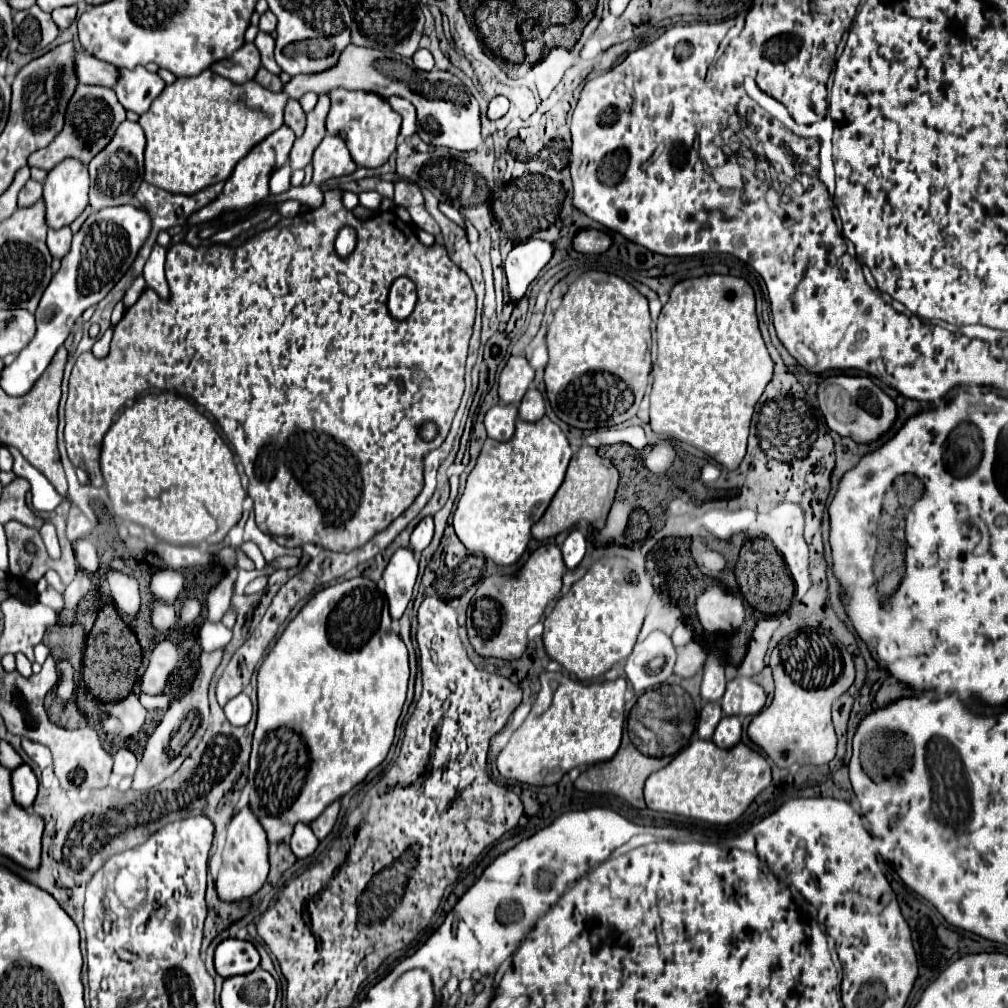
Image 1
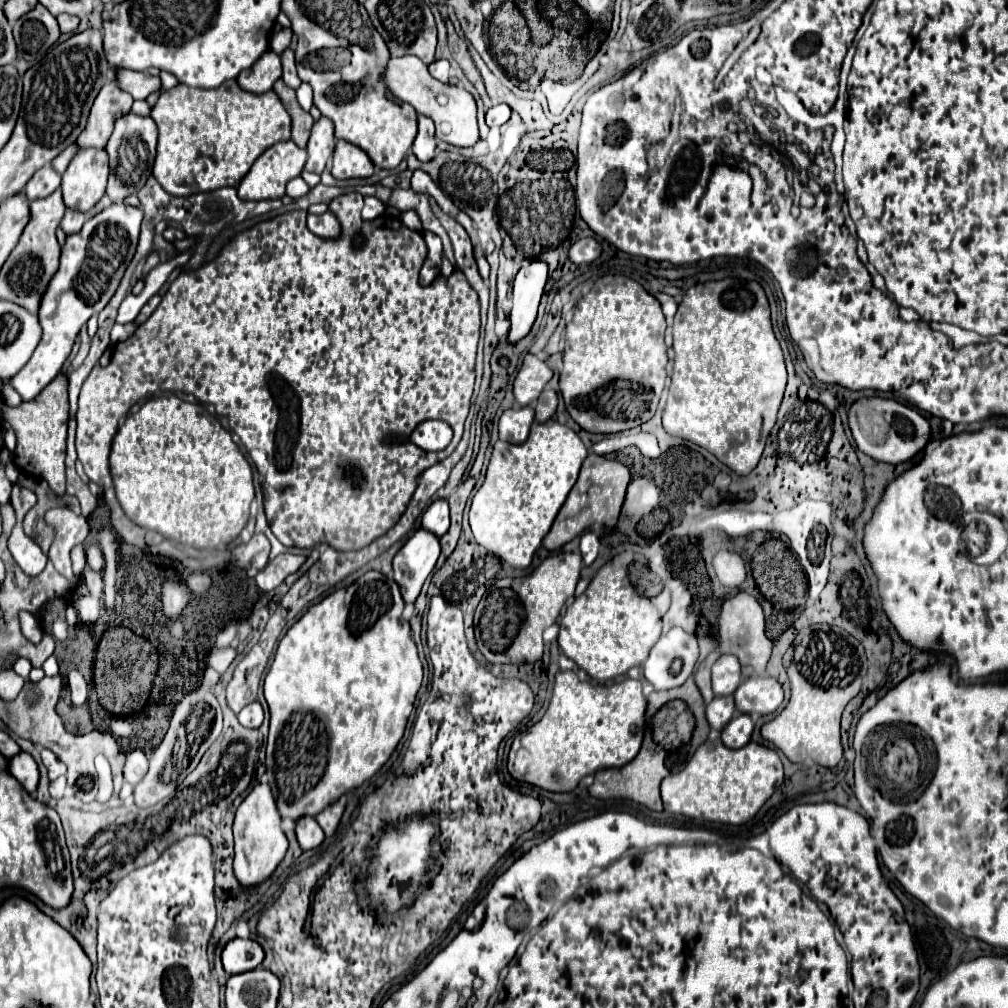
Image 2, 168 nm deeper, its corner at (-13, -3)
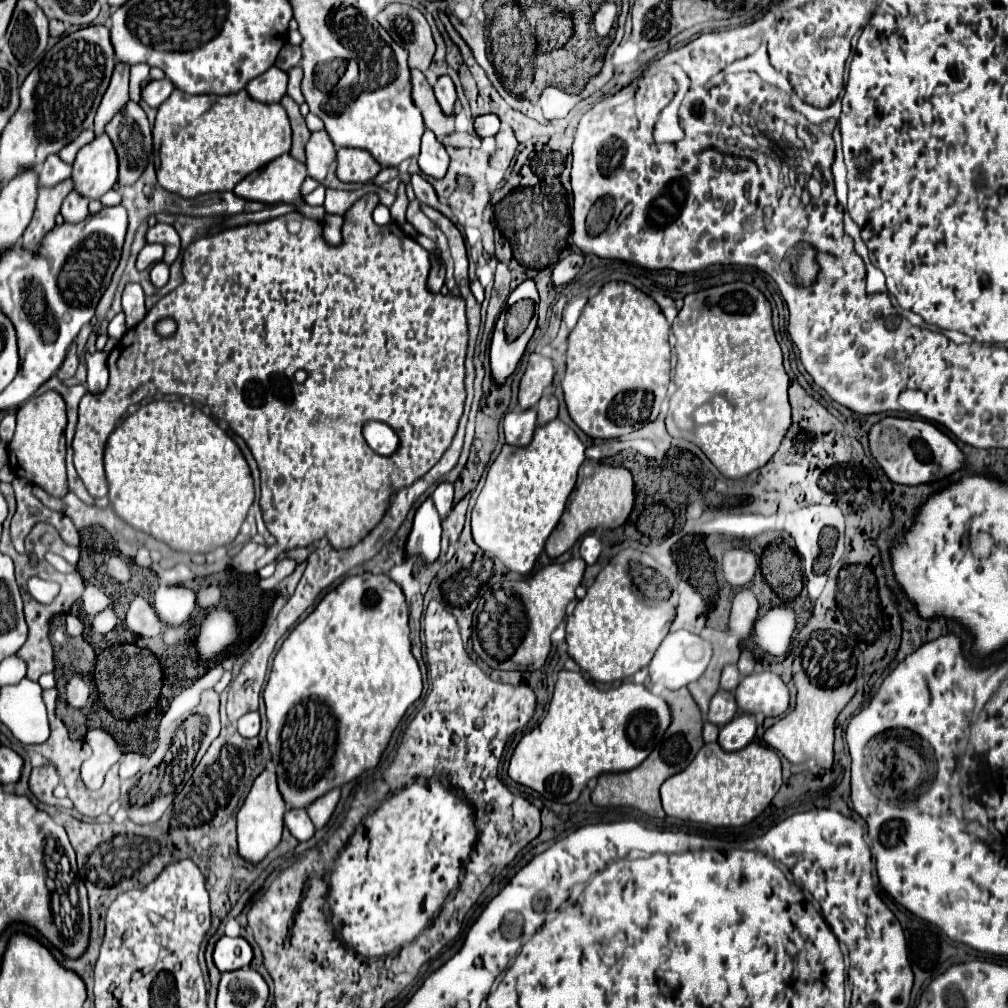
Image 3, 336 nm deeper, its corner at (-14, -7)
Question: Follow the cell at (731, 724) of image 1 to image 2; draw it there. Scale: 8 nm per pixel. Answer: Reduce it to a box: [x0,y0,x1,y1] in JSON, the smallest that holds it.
[722,714,754,748]

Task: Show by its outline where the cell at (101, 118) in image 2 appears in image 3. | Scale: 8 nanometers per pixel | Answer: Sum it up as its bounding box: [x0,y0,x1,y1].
[95,64,129,134]

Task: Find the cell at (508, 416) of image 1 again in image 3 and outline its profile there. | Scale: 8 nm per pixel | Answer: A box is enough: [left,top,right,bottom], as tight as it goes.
[503,410,537,446]

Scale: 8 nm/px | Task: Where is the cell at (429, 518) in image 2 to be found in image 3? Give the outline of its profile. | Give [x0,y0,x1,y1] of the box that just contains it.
[431,482,453,516]

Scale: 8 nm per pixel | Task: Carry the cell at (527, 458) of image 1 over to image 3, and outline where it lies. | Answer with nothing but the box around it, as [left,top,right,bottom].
[471,418,583,574]

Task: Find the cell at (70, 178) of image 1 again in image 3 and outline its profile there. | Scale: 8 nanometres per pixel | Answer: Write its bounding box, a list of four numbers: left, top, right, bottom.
[73,132,117,198]

